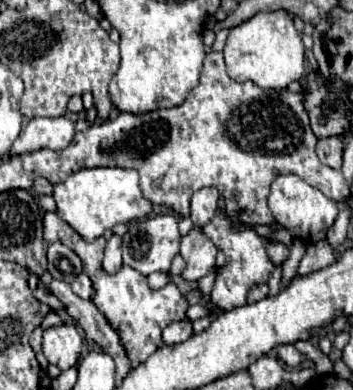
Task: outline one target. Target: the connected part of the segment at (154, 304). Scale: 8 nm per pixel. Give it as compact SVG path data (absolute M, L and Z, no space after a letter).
M46 212L44 218L44 238L46 242L60 240L64 246L70 246L82 260L84 272L90 276L94 284L94 296L92 302L98 306L98 310L110 320L110 324L120 330L122 344L128 352L128 358L132 360L132 368L136 368L140 362L144 362L154 348L162 346L162 328L174 320L186 318L186 300L180 294L180 290L170 282L160 290L150 290L146 284L146 276L138 274L130 266L122 266L122 270L116 276L110 276L102 270L100 264L100 252L98 252L98 240L86 242L82 236L62 218L58 218L56 212Z

